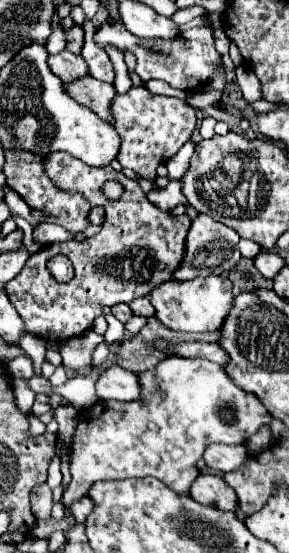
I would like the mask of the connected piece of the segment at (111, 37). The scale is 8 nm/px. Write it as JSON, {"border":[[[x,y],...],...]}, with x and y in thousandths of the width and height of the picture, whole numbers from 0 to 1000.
{"border":[[[374,31],[339,56],[325,60],[332,81],[346,85],[401,85],[422,96],[450,92],[471,99],[471,132],[498,143],[561,143],[588,150],[595,157],[664,165],[692,157],[699,150],[720,150],[734,143],[734,132],[754,128],[754,118],[768,114],[768,99],[740,85],[740,52],[734,49],[671,49],[657,52],[657,63],[609,63],[595,71],[491,71],[478,63],[457,63],[429,42]]]}

